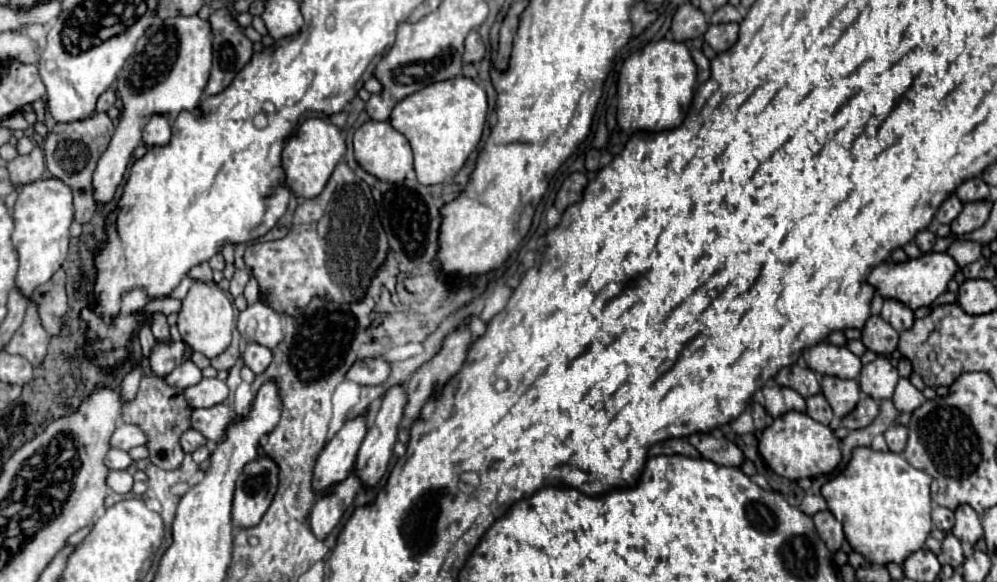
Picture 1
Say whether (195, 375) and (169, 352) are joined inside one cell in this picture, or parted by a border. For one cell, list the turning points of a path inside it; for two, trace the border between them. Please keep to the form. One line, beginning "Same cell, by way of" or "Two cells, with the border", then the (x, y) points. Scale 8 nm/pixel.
Two cells, with the border (164, 378), (166, 378), (167, 374), (170, 374), (174, 369), (176, 369), (176, 367), (182, 365), (182, 363), (185, 361)

